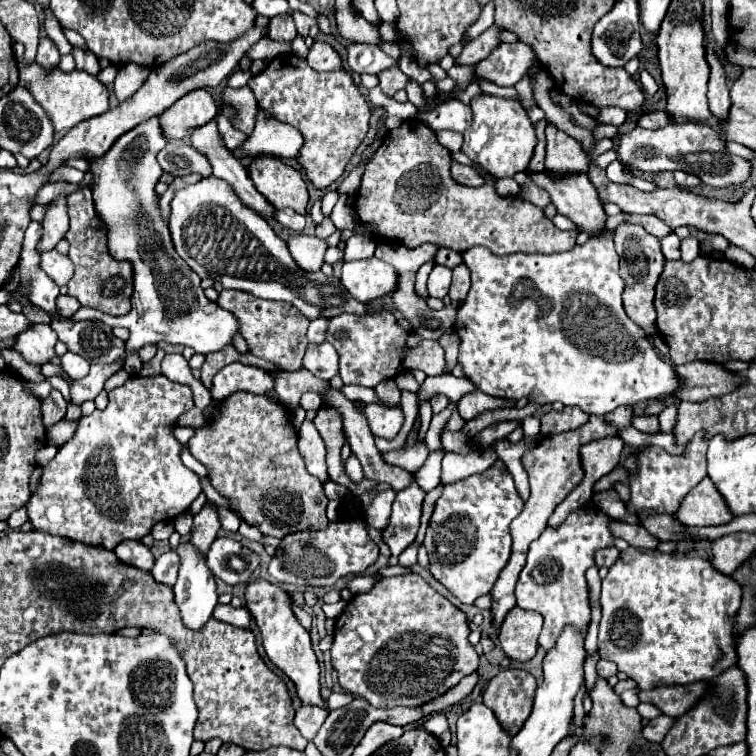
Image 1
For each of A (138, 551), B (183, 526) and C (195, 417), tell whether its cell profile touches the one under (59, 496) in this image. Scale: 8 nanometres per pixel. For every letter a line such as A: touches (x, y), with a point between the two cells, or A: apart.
A: touches (126, 540)
B: touches (179, 515)
C: touches (180, 415)

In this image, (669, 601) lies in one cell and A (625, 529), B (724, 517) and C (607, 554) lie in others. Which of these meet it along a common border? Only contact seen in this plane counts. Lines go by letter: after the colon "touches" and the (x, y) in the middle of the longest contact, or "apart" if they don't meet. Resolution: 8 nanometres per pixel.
A: touches (642, 547)
B: apart
C: touches (615, 560)

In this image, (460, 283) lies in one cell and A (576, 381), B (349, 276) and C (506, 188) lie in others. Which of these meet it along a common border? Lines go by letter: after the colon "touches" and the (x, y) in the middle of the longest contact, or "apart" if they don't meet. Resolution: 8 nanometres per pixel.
A: touches (469, 281)
B: apart
C: apart

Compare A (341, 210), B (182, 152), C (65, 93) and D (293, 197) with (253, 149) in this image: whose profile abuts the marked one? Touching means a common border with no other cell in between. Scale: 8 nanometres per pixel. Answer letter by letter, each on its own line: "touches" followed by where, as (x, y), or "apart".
A: apart
B: apart
C: apart
D: touches (266, 155)

